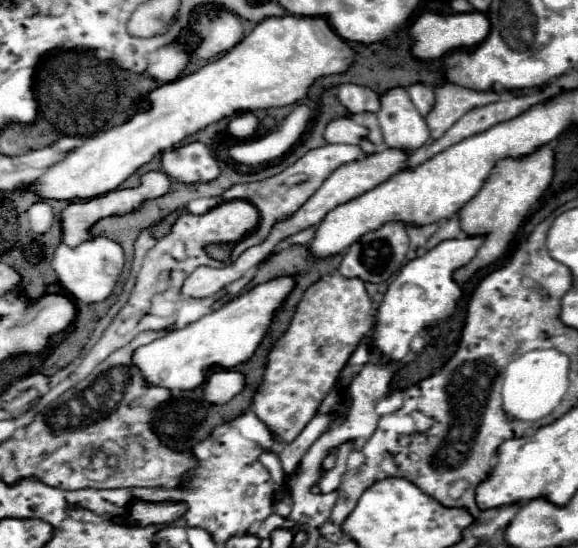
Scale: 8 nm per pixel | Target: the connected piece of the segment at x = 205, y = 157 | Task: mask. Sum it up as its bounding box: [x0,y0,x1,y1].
[161,141,219,183]

